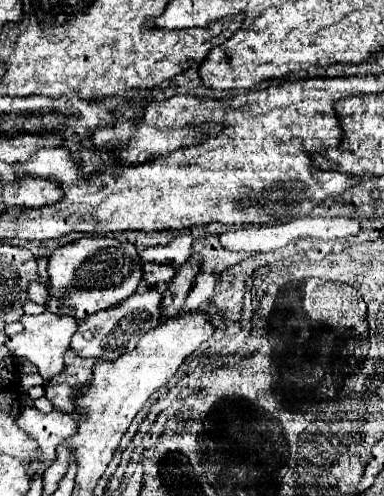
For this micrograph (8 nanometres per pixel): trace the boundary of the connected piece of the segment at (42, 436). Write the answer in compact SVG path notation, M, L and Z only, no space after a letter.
M23 407L21 417L17 419L17 425L29 435L33 435L41 449L41 457L29 463L31 479L33 475L43 471L45 461L55 459L57 445L63 439L75 435L81 421L85 421L85 413L63 413L57 409L53 409L51 413L41 413L35 407Z

